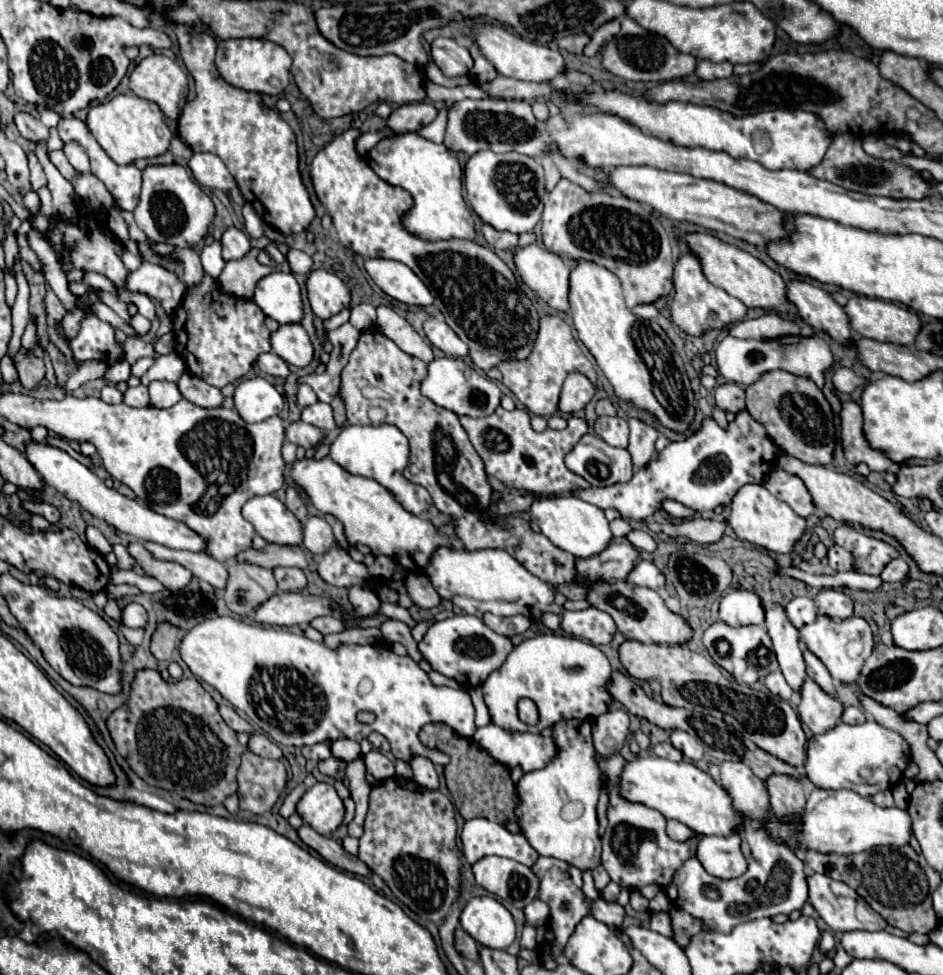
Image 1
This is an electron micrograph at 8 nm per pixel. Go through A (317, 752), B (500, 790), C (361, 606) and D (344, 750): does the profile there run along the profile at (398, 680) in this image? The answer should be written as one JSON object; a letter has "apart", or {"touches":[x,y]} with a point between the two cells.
{"A":{"touches":[315,743]},"B":{"touches":[445,724]},"C":"apart","D":{"touches":[344,737]}}

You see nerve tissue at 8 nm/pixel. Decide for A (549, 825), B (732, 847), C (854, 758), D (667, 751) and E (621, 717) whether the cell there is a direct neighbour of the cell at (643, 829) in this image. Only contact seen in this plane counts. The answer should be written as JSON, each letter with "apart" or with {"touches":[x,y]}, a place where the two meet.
{"A":{"touches":[599,768]},"B":{"touches":[697,845]},"C":"apart","D":"apart","E":{"touches":[607,757]}}

